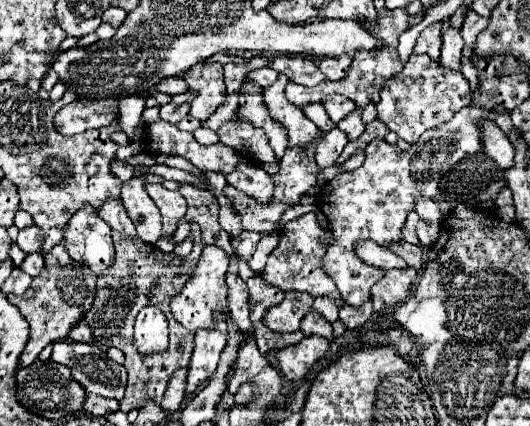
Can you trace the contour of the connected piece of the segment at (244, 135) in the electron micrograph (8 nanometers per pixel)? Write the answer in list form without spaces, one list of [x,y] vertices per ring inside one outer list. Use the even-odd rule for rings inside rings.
[[[237,115],[220,127],[220,141],[224,145],[234,147],[246,159],[264,165],[266,173],[278,171],[278,167],[276,167],[278,159],[274,157],[274,153],[268,145],[264,130],[238,119]]]

